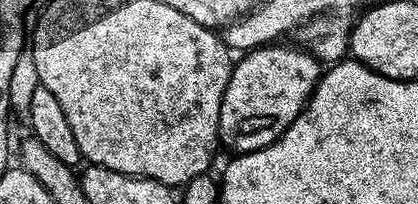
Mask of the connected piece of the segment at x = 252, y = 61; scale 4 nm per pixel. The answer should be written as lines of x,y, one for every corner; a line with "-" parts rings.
276,42
261,48
252,48
234,61
231,77
221,98
221,118
219,119
219,139
222,147
232,148
232,153
256,152
269,146
297,118
297,114
311,97
311,92
319,84
320,61
298,46
286,48
283,42

